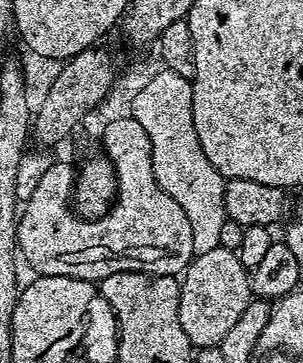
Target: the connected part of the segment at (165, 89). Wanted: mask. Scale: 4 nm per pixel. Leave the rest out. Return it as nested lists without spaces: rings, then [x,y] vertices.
[[[167,69],[159,70],[157,76],[139,91],[135,98],[131,119],[138,121],[150,137],[150,153],[154,165],[154,177],[175,203],[186,212],[190,221],[190,234],[197,255],[220,246],[222,225],[227,221],[224,176],[210,165],[210,157],[202,150],[198,133],[194,130],[194,97],[192,80]]]

